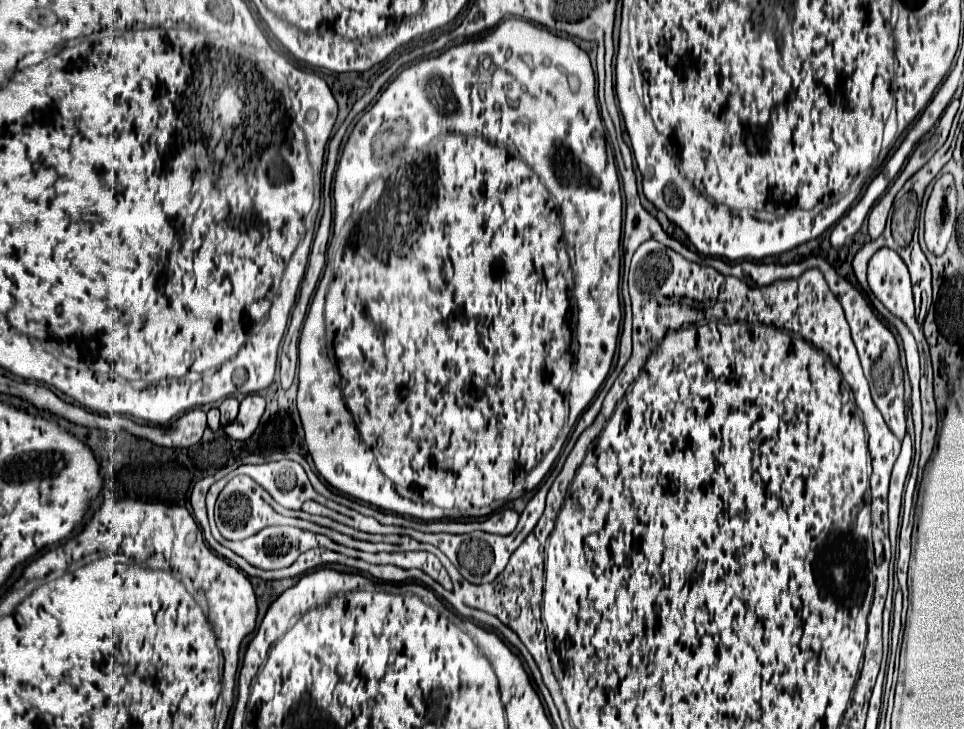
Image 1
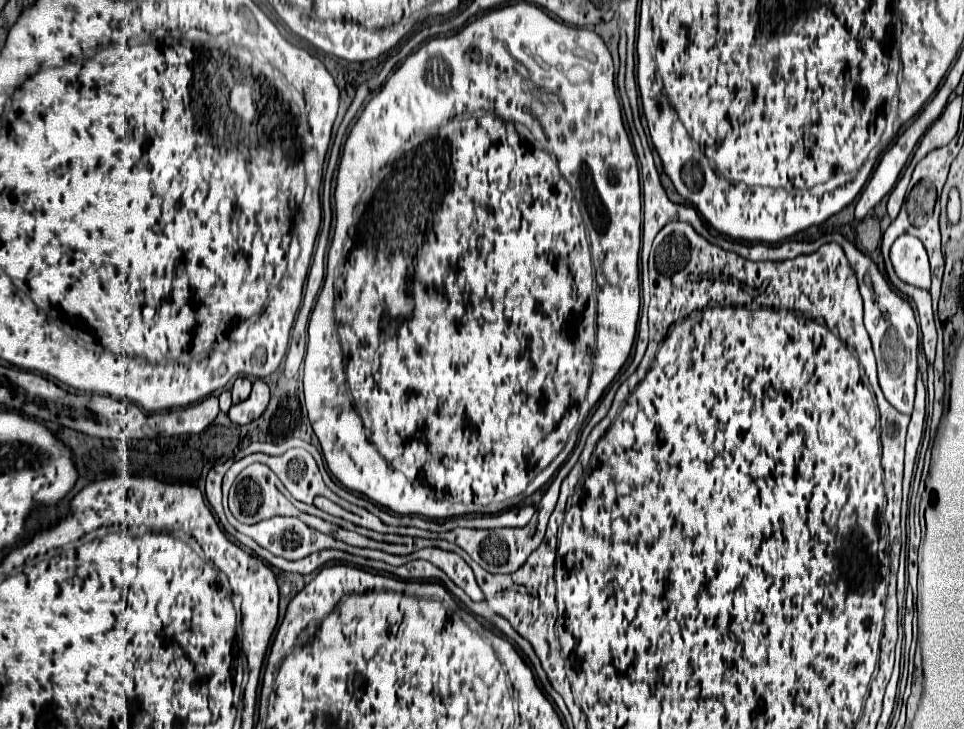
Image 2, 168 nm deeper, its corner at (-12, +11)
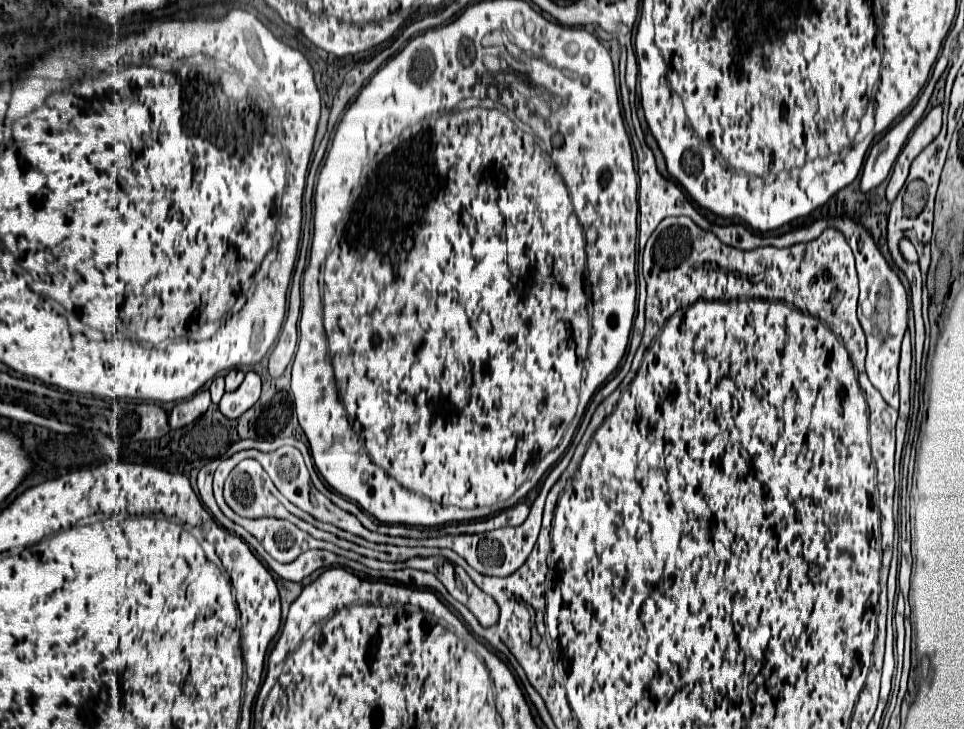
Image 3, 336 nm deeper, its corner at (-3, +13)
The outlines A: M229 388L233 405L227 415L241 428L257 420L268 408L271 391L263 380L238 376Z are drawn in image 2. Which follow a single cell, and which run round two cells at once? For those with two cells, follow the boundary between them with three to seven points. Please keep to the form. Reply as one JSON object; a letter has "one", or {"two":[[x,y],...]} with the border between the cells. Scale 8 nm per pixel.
{"A":{"two":[[252,380],[249,395],[233,404]]}}

